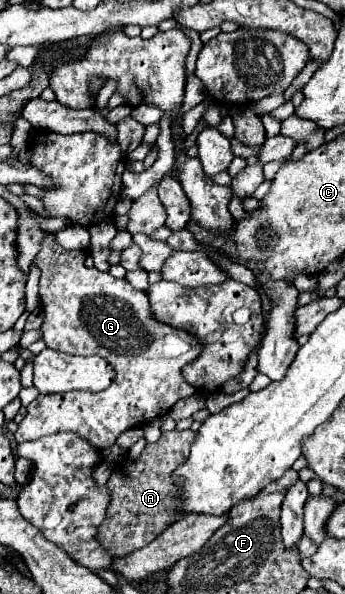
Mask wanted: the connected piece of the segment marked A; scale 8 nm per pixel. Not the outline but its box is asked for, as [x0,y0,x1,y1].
[99,430,193,558]

